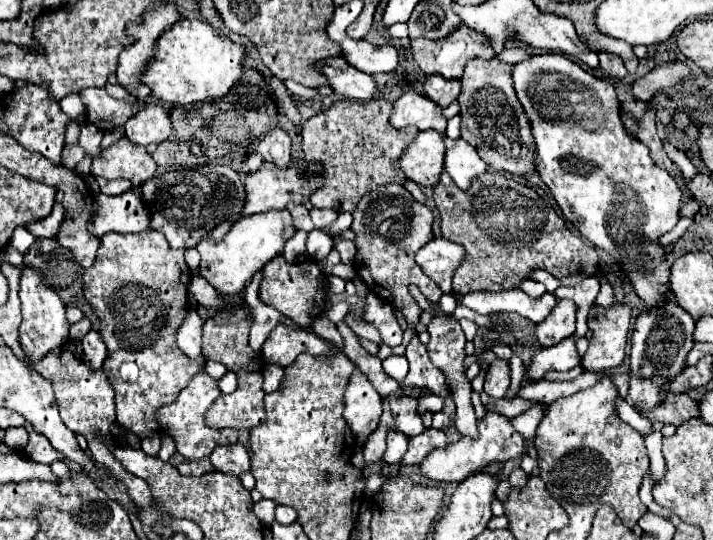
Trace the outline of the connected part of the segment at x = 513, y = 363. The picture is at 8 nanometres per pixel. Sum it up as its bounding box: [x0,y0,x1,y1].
[505,355,525,399]

